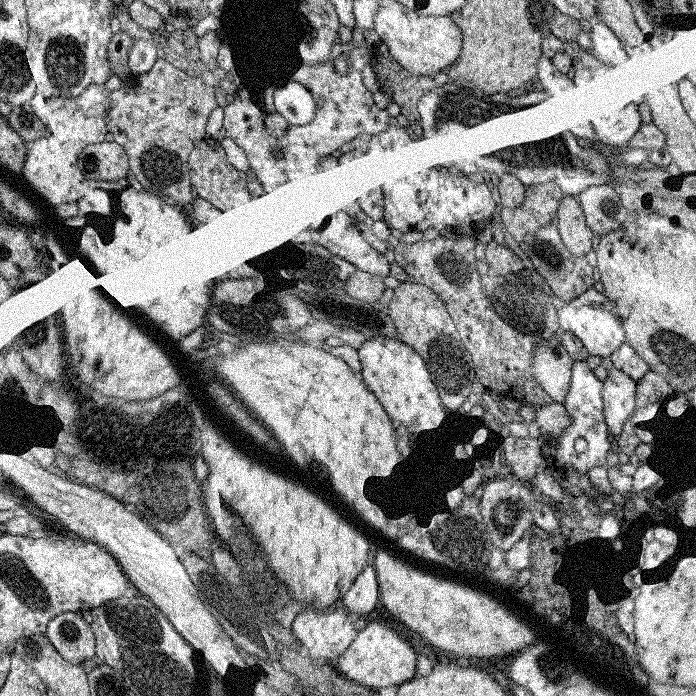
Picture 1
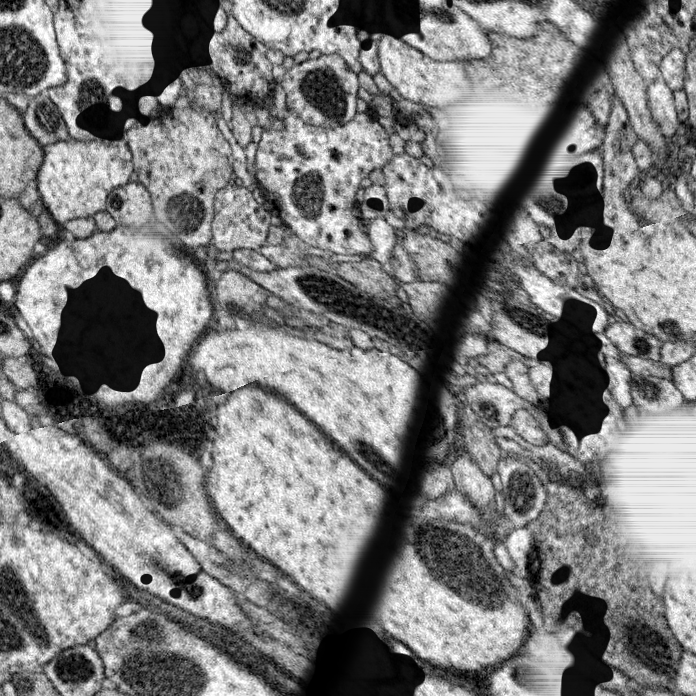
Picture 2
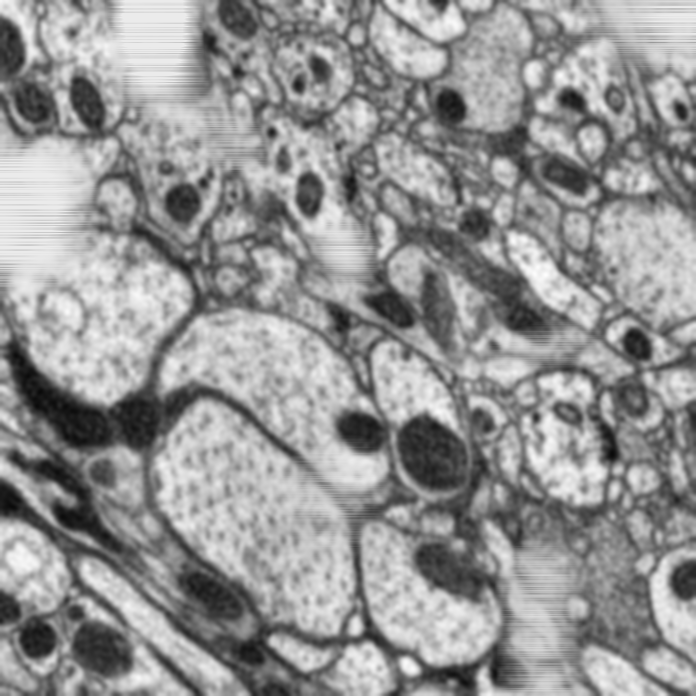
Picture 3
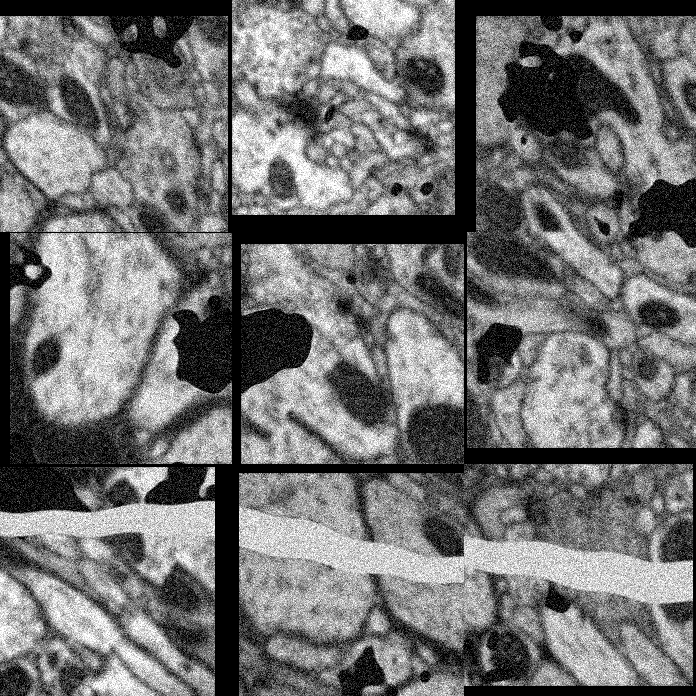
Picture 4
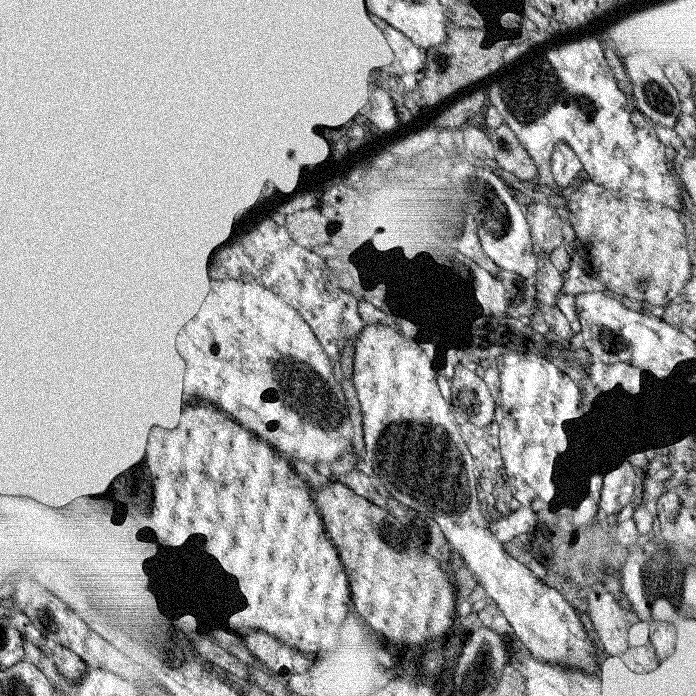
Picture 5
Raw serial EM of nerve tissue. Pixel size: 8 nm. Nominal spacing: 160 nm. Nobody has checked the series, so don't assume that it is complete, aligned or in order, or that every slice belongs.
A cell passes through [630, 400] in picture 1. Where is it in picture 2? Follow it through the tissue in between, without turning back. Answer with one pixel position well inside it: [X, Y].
[619, 374]

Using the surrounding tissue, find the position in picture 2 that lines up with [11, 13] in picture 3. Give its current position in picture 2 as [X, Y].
[22, 25]

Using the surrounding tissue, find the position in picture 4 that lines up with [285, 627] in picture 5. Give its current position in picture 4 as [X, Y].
[300, 632]

